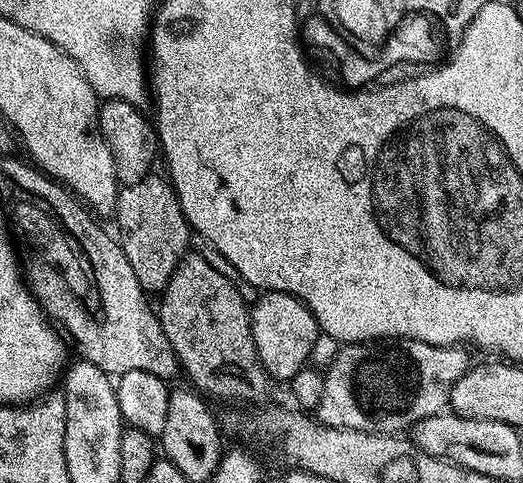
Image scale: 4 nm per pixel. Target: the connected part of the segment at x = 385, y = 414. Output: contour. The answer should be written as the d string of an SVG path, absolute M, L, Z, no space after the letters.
M396 337L382 341L356 341L343 349L325 369L317 421L333 429L399 435L418 421L444 412L451 389L471 368L468 350Z

